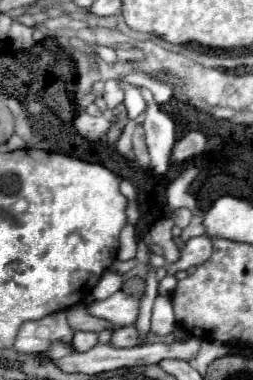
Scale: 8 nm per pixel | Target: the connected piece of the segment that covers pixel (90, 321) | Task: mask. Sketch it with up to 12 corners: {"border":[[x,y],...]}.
{"border":[[85,305],[67,309],[73,331],[113,329],[109,321],[91,317]]}

